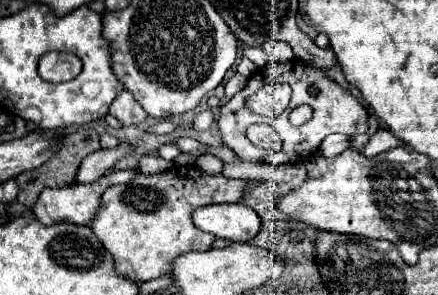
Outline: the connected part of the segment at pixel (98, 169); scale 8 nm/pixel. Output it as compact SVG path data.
M120 144L116 148L110 150L98 150L88 154L82 160L82 166L78 170L76 182L80 184L88 184L88 182L96 182L98 178L102 178L110 168L114 168L114 164L122 158L128 158L128 154L132 154L132 146L130 144Z

